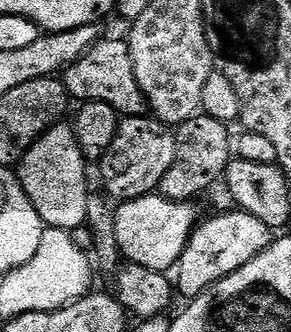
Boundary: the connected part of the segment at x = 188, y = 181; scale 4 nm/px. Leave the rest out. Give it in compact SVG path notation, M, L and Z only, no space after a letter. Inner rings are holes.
M197 114L193 120L179 125L174 166L170 166L166 178L162 178L159 195L178 204L186 204L195 201L195 196L210 191L216 183L219 185L224 179L228 163L234 159L234 136L228 132L231 132L229 125L203 114Z

